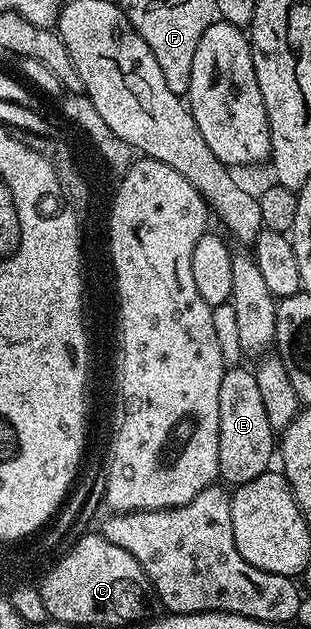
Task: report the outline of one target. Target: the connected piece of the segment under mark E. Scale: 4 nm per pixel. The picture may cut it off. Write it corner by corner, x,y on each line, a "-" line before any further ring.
236,365
225,370
222,377
222,389
218,389
218,465
219,478
225,484
239,485
254,481
263,471
269,470
274,463
274,432
270,420
266,417
266,408
258,394
258,381
251,370
244,365

